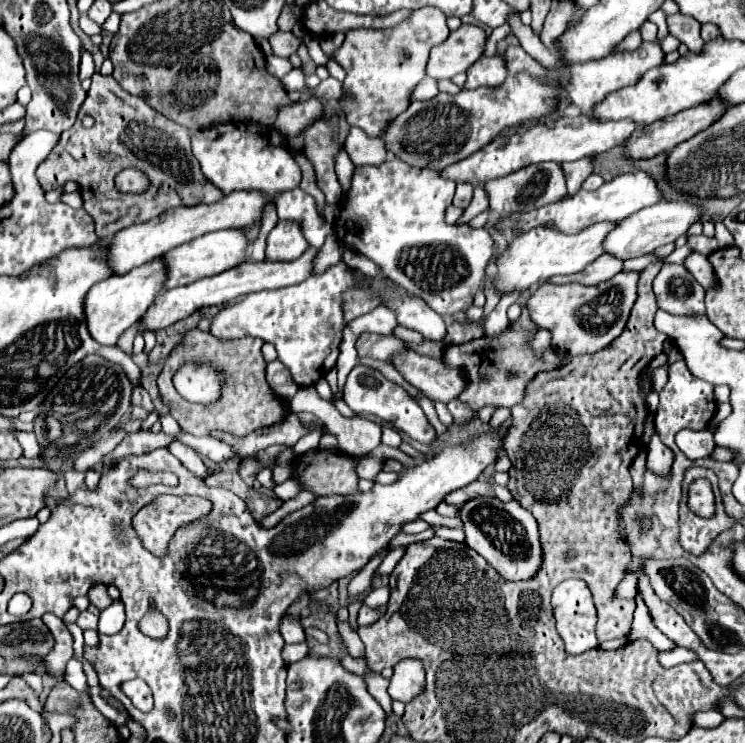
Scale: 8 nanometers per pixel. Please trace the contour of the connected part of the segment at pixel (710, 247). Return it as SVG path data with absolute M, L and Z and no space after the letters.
M688 235L688 245L690 245L694 251L702 253L702 255L710 255L710 253L714 253L714 251L718 249L716 239L714 239L714 237L706 237L706 235L698 235L698 237Z

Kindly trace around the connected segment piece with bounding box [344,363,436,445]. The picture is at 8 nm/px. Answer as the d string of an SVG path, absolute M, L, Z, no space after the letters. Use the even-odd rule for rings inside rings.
M356 363L356 367L350 371L346 385L344 385L344 401L356 415L378 417L378 419L390 423L392 427L396 427L398 431L406 433L410 439L416 439L426 445L434 443L434 439L436 439L434 427L428 423L424 411L416 405L416 401L402 387L388 381L378 369L370 367L370 365Z

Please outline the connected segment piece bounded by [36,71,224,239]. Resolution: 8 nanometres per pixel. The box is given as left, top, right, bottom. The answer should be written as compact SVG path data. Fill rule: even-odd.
M100 71L92 75L92 87L80 107L76 123L60 135L58 145L38 165L36 177L44 191L62 189L64 179L80 183L84 209L94 217L100 239L108 239L122 227L160 215L160 199L176 199L178 195L184 207L192 207L216 203L224 197L224 193L204 177L200 163L192 155L188 129L158 113L140 97L130 95L112 75L102 75ZM124 167L140 167L150 175L152 191L136 197L120 193L114 187L114 177Z

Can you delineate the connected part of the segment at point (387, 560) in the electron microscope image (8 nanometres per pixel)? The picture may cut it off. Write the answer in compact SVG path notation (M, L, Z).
M406 545L404 547L396 547L396 549L392 549L386 557L384 557L384 561L382 561L382 565L378 567L378 571L380 573L390 573L394 567L396 567L396 563L402 559L402 555L406 553Z

